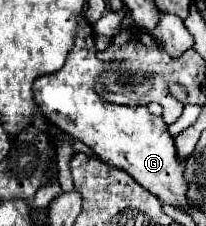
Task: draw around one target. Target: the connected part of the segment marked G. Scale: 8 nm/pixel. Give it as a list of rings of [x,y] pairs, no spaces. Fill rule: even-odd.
[[[83,16],[77,24],[77,44],[67,56],[65,66],[49,76],[35,80],[35,102],[49,122],[75,140],[85,142],[103,162],[131,174],[139,186],[149,190],[159,200],[173,208],[187,208],[187,178],[185,160],[179,160],[175,140],[167,130],[161,116],[147,112],[147,106],[115,106],[105,102],[97,92],[95,84],[101,82],[103,62],[97,60],[93,28]]]

